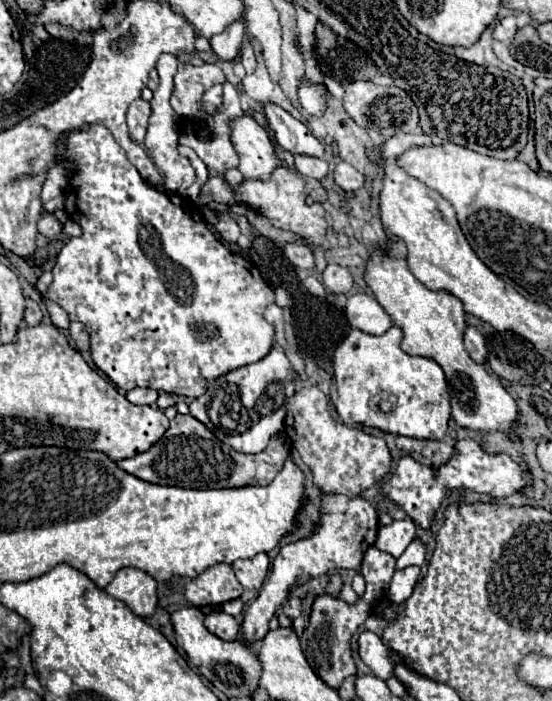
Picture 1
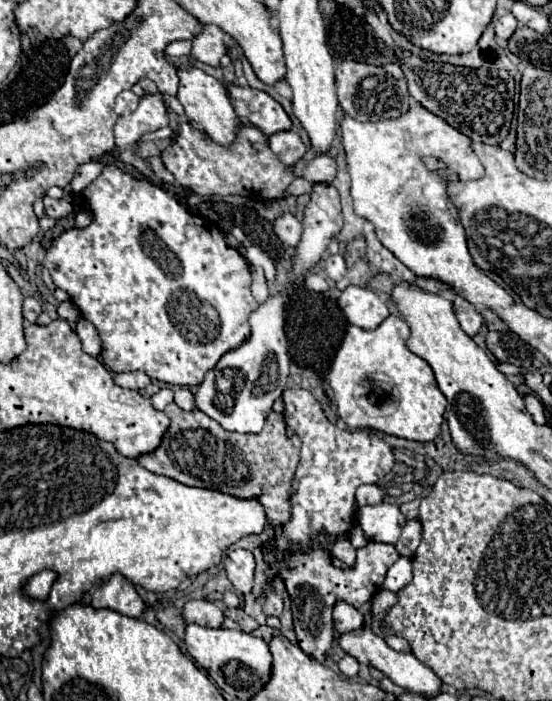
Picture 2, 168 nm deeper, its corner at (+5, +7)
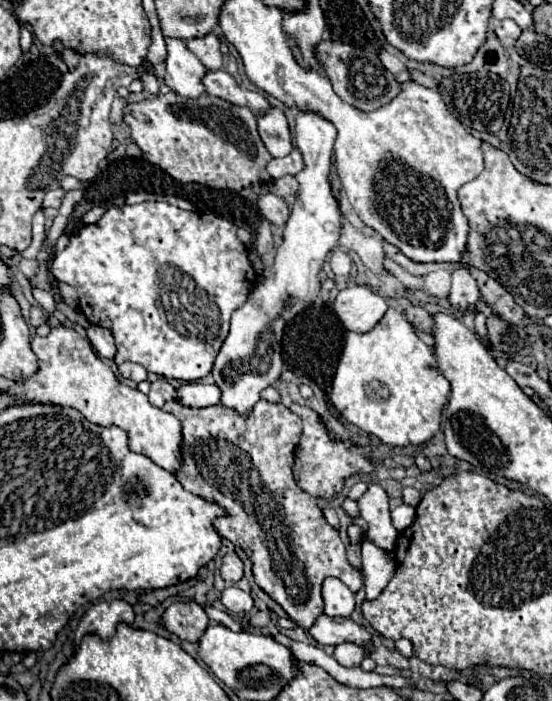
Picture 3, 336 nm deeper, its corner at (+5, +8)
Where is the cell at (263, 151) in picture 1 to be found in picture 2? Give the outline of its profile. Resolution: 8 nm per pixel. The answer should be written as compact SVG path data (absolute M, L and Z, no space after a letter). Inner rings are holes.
M190 65L190 67L180 67L178 69L178 101L182 103L184 111L186 111L186 117L190 121L194 121L196 125L200 125L216 143L220 145L230 145L236 137L236 131L240 127L240 119L238 115L234 113L234 107L226 95L226 89L224 85L214 79L212 75L204 73L202 69Z

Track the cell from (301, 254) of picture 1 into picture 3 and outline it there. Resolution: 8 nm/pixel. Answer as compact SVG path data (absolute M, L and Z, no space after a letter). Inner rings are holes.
M266 194L266 196L260 196L258 200L258 208L260 208L260 214L270 220L272 224L276 226L286 226L288 218L290 218L290 210L286 206L286 202L274 194Z

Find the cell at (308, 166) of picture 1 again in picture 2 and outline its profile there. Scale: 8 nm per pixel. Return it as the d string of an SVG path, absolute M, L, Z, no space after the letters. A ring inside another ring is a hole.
M278 131L268 137L268 145L272 153L286 165L294 165L306 151L302 139L296 131Z

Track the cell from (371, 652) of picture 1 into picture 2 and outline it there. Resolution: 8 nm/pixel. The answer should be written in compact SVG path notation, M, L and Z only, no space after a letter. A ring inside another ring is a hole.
M336 601L334 605L334 629L338 633L346 633L346 631L354 631L360 629L364 623L364 617L358 609L354 609L352 605L348 605L346 601Z

